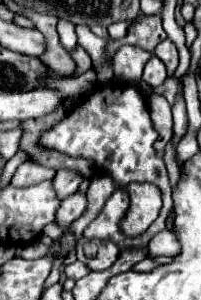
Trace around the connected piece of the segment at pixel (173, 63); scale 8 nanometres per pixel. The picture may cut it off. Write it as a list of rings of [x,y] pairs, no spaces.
[[[171,39],[161,41],[161,43],[155,47],[155,55],[167,65],[167,73],[169,73],[169,77],[171,77],[173,71],[177,69],[177,65],[179,65],[179,51],[177,51],[175,43],[173,43]]]

